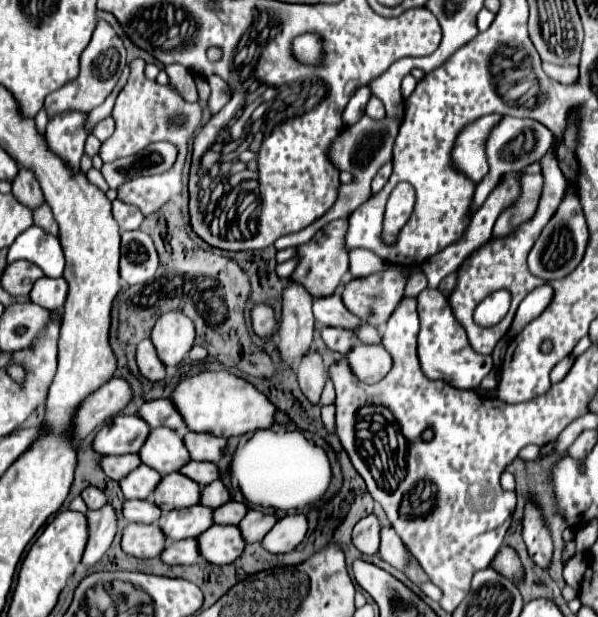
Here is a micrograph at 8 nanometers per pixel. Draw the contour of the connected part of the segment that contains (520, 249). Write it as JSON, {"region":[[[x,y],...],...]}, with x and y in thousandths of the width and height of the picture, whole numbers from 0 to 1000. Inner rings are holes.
{"region":[[[920,243],[916,250],[906,253],[906,285],[910,285],[910,305],[906,305],[906,321],[900,327],[900,337],[896,337],[896,347],[870,363],[853,382],[846,386],[823,386],[819,392],[806,395],[803,402],[796,402],[789,408],[789,415],[783,415],[769,434],[763,438],[763,464],[749,483],[749,493],[756,493],[759,499],[759,512],[763,519],[779,532],[783,538],[783,548],[786,548],[786,558],[796,571],[803,574],[823,574],[829,554],[849,538],[853,525],[856,525],[856,515],[863,509],[863,499],[866,493],[876,486],[876,480],[883,473],[890,473],[896,464],[906,464],[910,457],[896,447],[886,444],[883,438],[883,428],[880,428],[880,415],[886,408],[886,399],[893,395],[893,389],[903,382],[906,376],[906,366],[923,353],[923,347],[930,344],[930,337],[936,334],[940,327],[940,318],[946,311],[946,298],[950,292],[943,288],[943,282],[930,282],[930,250],[926,243]],[[829,470],[849,470],[856,476],[856,496],[853,496],[853,506],[843,512],[839,522],[829,525],[829,532],[803,532],[799,525],[793,525],[789,519],[789,502],[813,483],[819,480],[823,473]]]}

